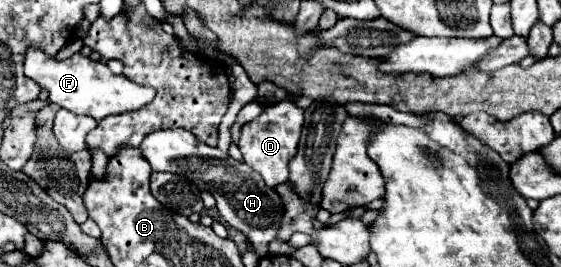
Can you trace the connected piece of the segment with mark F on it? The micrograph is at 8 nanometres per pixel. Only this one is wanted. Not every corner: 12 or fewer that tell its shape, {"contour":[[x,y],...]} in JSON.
{"contour":[[26,48],[24,74],[50,102],[102,120],[154,98],[104,62]]}

